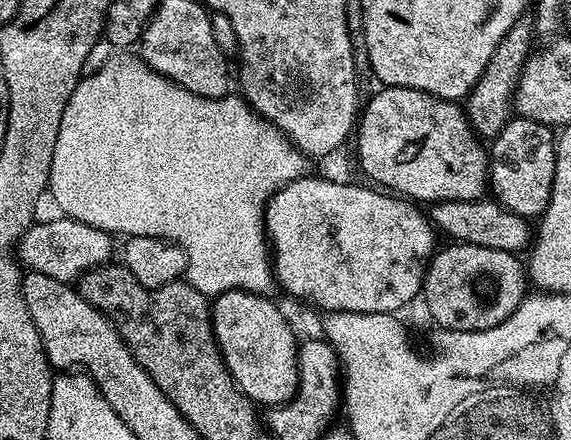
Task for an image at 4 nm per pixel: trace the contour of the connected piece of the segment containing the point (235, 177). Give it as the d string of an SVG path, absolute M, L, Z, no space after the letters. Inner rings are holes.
M112 54L109 62L105 62L105 66L101 66L101 70L97 70L97 74L92 76L83 76L79 81L79 85L73 90L73 94L69 98L69 102L65 106L65 114L61 114L61 130L57 130L57 146L53 146L53 166L51 167L51 182L49 185L49 196L55 199L55 204L60 208L62 215L68 220L76 220L77 222L85 222L89 226L97 226L101 230L118 234L124 232L124 237L132 236L152 236L153 238L174 241L183 248L184 254L187 255L187 268L185 273L186 283L193 285L197 291L205 297L214 298L228 292L234 288L240 288L246 292L258 292L260 294L270 293L270 288L276 287L277 281L273 271L273 257L269 251L269 241L266 231L263 227L263 215L267 209L267 203L271 200L271 196L277 190L281 190L289 182L293 182L297 178L308 175L309 164L308 157L304 156L298 148L292 144L291 140L277 126L273 126L273 122L269 122L261 114L257 114L251 108L251 105L243 99L239 94L228 94L221 98L201 98L201 94L193 94L189 90L185 90L185 86L181 86L177 82L173 82L169 78L165 78L161 74L157 74L143 61L142 55L134 54L135 56L127 56L131 54Z

